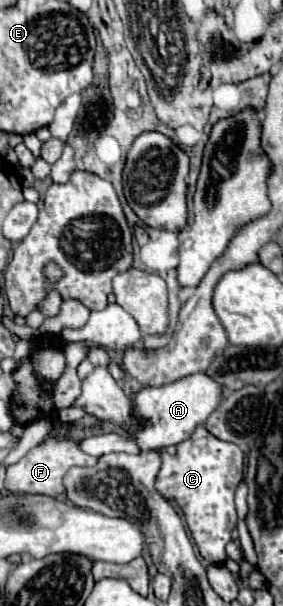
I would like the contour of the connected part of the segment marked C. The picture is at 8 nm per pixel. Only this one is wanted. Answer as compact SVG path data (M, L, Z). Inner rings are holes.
M197 426L191 438L177 444L177 456L163 452L157 490L181 506L201 556L211 564L219 564L227 558L225 544L231 540L231 530L237 524L233 494L243 480L243 460L245 454L237 444L217 440L205 426Z

